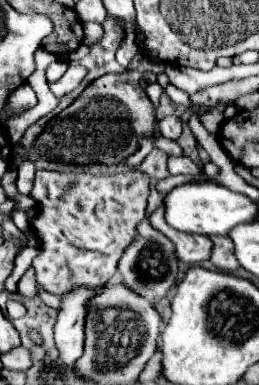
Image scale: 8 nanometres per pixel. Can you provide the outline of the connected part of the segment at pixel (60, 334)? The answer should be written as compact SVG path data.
M74 289L62 299L62 309L58 313L58 321L54 325L56 347L60 353L60 361L68 367L74 367L76 359L84 351L84 315L86 301L94 295L92 289Z

